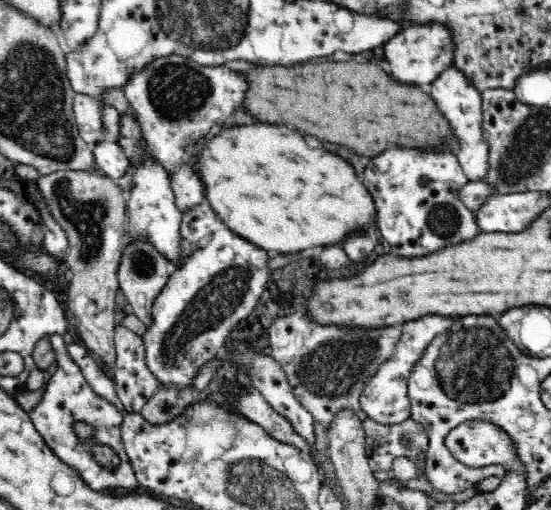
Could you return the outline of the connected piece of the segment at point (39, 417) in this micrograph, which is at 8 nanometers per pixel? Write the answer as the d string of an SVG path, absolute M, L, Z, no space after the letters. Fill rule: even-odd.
M54 334L46 338L55 353L58 370L44 386L40 403L28 413L32 424L54 455L67 466L74 468L92 490L133 492L139 484L121 439L122 412L92 391L80 368L70 359L62 336ZM76 423L92 426L88 442L81 442L75 431ZM96 445L108 446L118 455L120 463L114 468L114 474L111 471L104 471L102 465L93 457L93 448Z

